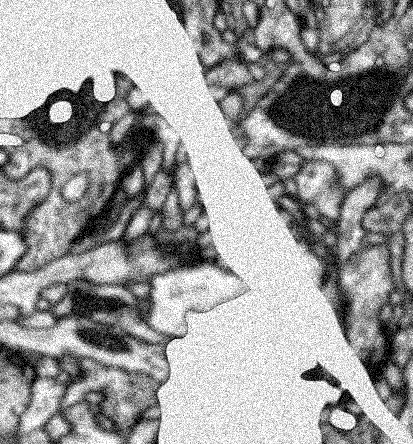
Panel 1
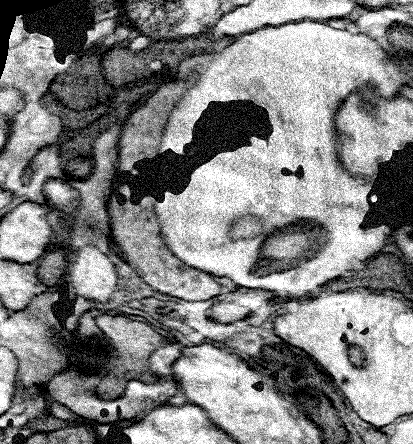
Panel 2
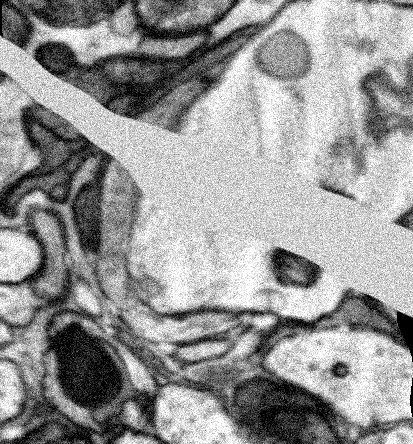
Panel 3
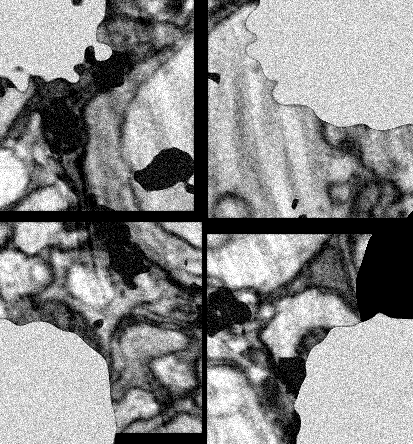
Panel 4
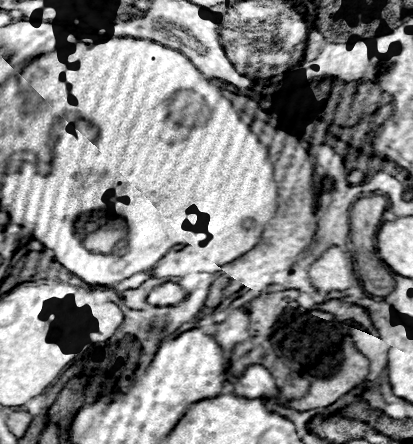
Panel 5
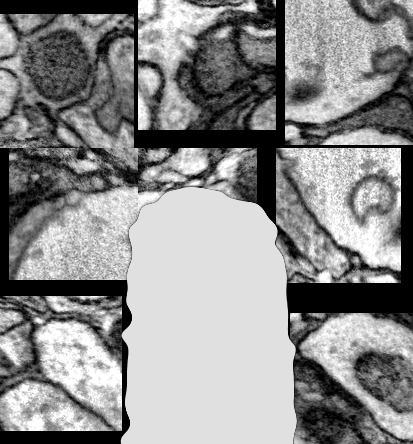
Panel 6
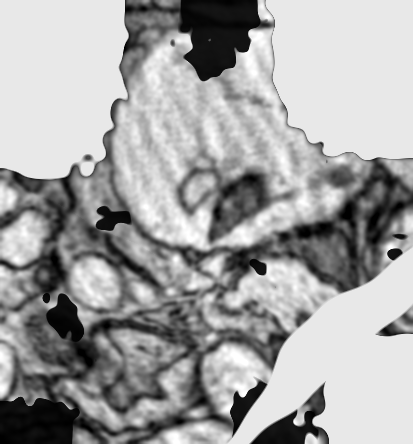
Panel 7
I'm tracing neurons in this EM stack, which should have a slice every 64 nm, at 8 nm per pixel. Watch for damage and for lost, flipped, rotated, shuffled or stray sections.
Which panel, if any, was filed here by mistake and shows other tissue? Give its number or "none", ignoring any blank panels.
1

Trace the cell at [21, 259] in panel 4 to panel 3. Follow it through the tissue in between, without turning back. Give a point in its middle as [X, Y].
[12, 303]

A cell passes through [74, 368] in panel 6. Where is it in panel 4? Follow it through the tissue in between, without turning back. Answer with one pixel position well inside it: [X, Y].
[221, 413]

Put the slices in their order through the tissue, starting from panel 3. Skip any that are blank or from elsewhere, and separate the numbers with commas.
3, 5, 2, 7, 6, 4

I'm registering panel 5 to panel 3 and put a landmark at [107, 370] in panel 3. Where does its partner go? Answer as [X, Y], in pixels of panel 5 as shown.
[284, 329]

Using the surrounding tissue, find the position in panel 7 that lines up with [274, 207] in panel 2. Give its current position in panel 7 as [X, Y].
[225, 162]

